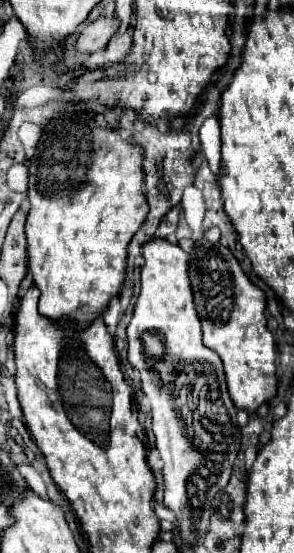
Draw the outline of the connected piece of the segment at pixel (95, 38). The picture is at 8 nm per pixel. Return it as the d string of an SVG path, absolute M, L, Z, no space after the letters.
M98 18L96 22L88 24L86 30L76 38L74 48L78 54L94 54L102 48L106 48L108 40L114 36L118 28L116 18Z

